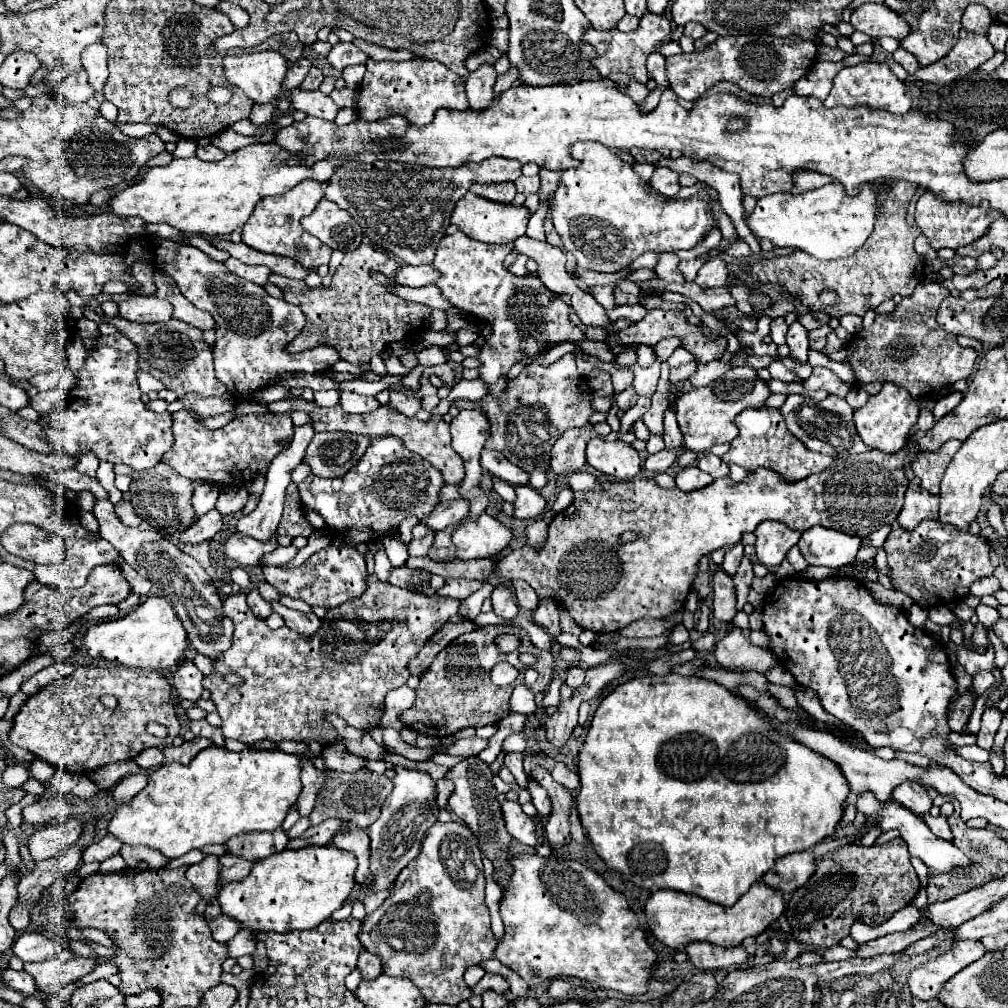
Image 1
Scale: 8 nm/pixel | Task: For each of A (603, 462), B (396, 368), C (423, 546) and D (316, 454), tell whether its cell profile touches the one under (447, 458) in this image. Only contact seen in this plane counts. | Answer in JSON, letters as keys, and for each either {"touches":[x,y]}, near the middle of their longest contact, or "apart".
{"A":"apart","B":"apart","C":"apart","D":{"touches":[345,431]}}

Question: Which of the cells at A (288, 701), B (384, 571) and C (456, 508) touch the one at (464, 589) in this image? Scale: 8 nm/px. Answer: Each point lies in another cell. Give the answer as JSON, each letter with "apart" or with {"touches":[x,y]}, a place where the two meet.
{"A":{"touches":[449,597]},"B":"apart","C":"apart"}

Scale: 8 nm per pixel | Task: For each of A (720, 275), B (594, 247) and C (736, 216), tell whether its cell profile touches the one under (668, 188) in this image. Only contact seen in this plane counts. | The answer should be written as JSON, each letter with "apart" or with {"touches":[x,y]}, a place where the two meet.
{"A":"apart","B":{"touches":[658,191]},"C":{"touches":[669,168]}}

